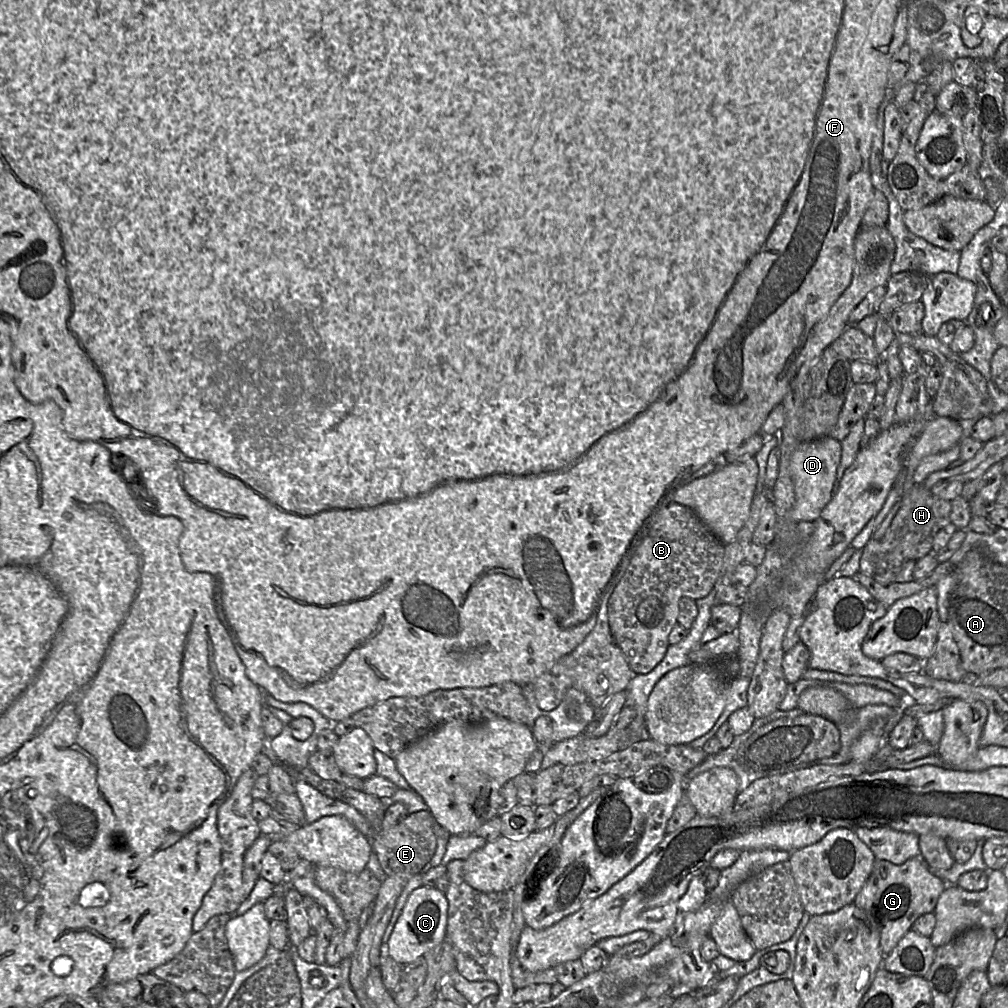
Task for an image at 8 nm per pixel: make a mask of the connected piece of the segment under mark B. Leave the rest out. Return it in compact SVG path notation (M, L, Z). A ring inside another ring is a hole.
M674 501L665 508L657 503L633 539L637 545L625 560L628 566L618 578L615 573L610 582L613 592L608 619L613 643L621 649L631 670L646 674L667 652L669 634L678 624L679 602L704 598L714 588L723 566L725 545L690 508Z

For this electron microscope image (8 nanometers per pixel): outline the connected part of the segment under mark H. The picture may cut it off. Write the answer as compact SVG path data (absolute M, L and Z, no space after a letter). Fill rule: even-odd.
M914 484L901 498L901 507L884 536L878 540L871 538L861 549L860 572L881 584L895 582L907 561L917 561L932 552L935 535L951 522L950 513L951 501L935 496L922 484Z

